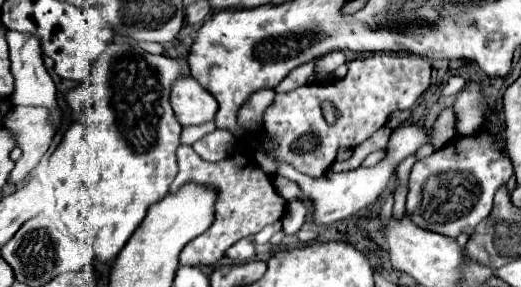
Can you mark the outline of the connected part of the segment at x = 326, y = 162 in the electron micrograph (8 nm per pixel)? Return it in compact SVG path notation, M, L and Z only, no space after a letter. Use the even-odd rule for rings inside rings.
M373 53L365 59L349 61L349 71L339 81L311 83L311 85L297 87L289 93L277 93L275 101L265 111L263 125L271 135L277 137L277 157L279 159L287 161L289 165L293 165L301 173L317 177L317 175L323 175L331 167L339 147L351 147L353 149L353 147L361 145L365 139L371 137L371 133L375 133L379 127L383 127L387 123L389 113L393 113L397 109L411 109L415 105L417 97L429 87L429 83L431 83L431 65L427 59L407 53ZM323 101L331 101L341 111L341 117L335 121L335 125L325 123L323 113L321 113Z

